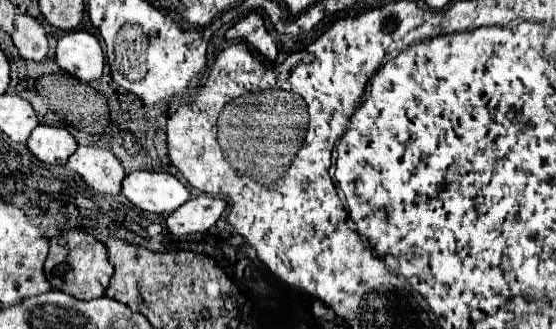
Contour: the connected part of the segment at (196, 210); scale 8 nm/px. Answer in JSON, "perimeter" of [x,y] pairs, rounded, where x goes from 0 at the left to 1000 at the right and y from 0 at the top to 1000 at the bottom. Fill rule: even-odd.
{"perimeter":[[[358,590],[333,614],[326,632],[318,632],[315,644],[308,644],[300,663],[300,687],[315,717],[372,705],[397,663],[405,632],[408,614],[401,602]]]}

